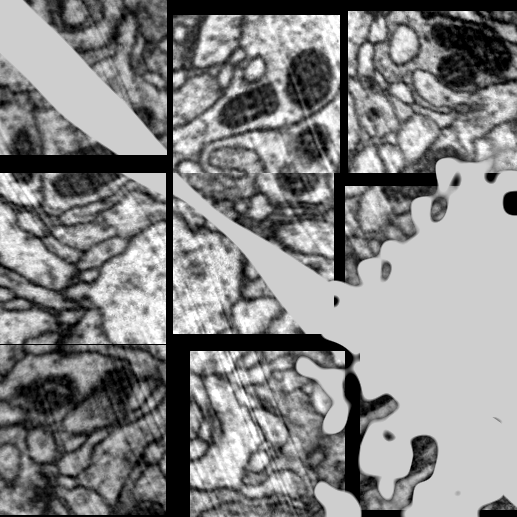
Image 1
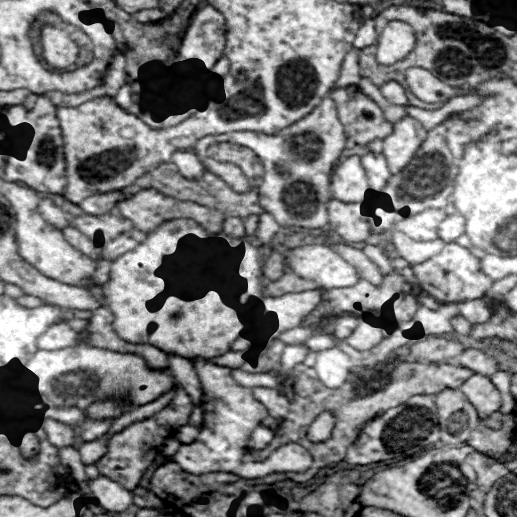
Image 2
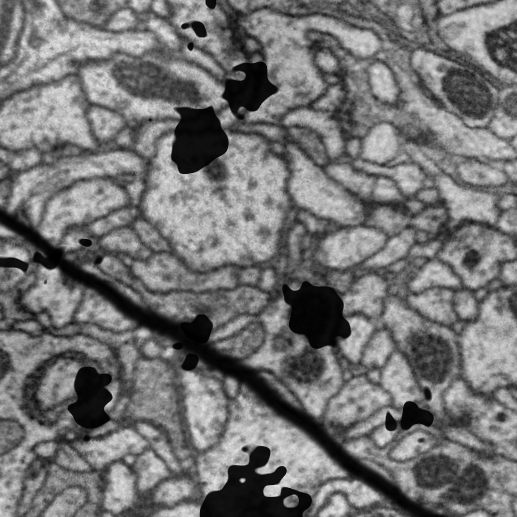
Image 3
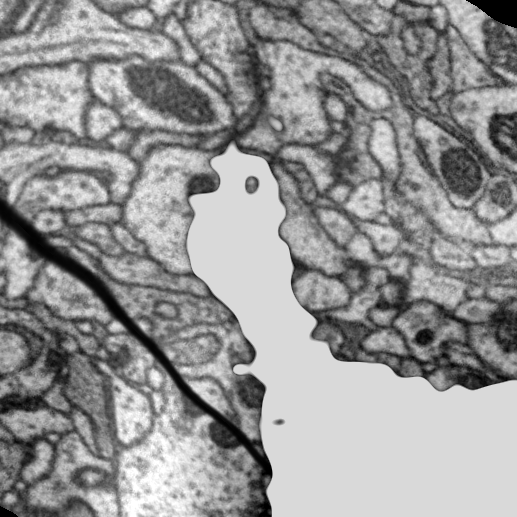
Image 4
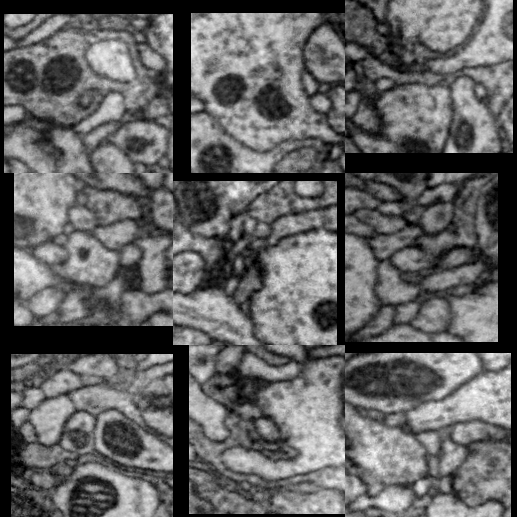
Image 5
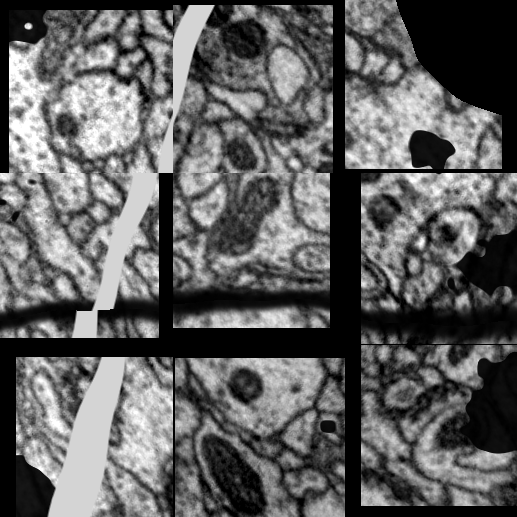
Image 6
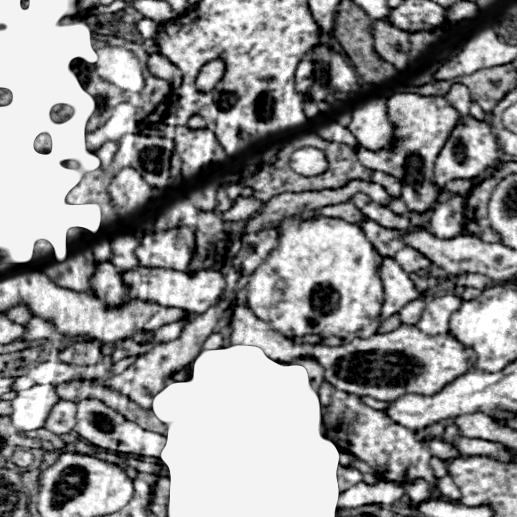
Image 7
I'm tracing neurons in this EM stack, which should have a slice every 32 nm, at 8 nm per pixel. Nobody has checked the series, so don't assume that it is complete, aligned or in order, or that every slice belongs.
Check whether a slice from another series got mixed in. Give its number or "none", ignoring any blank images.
none

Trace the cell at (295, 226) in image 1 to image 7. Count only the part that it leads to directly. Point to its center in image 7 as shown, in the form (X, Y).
(175, 251)

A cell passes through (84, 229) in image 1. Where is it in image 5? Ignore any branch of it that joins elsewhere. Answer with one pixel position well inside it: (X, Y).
(382, 225)

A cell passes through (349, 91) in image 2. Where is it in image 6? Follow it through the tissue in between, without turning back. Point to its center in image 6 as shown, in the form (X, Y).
(244, 159)

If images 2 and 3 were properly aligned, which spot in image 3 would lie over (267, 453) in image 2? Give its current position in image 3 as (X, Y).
(333, 45)

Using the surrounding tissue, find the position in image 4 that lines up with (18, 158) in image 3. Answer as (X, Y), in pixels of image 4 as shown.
(9, 132)

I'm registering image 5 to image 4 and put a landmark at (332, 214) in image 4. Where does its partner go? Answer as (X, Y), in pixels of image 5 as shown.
(201, 344)

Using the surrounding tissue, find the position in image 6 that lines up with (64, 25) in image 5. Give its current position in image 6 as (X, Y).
(285, 12)

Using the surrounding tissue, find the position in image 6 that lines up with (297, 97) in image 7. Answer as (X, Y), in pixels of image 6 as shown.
(414, 230)

